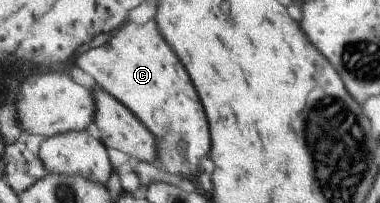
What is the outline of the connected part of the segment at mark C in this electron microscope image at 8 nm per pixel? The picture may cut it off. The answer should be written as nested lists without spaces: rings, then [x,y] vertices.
[[[154,20],[142,24],[128,22],[112,40],[101,47],[91,46],[87,52],[76,56],[75,62],[83,73],[90,74],[98,86],[124,103],[153,132],[159,151],[155,160],[157,167],[192,180],[192,176],[200,170],[202,160],[210,152],[210,124],[188,70],[158,32],[158,24]]]

